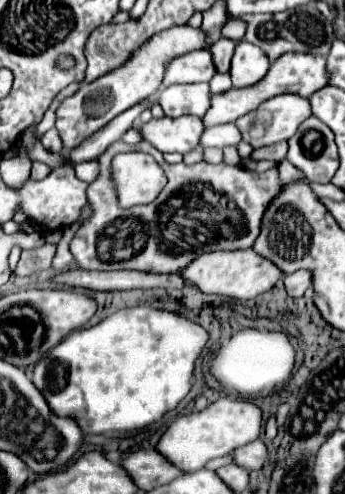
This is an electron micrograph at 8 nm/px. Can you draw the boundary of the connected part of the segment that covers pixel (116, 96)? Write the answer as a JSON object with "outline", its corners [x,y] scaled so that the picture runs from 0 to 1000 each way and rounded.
{"outline":[[[545,49],[504,53],[452,69],[452,77],[435,77],[435,85],[412,93],[412,101],[400,101],[400,109],[388,109],[388,117],[377,117],[365,134],[348,134],[342,142],[325,142],[319,150],[261,170],[232,170],[232,182],[214,194],[191,198],[162,231],[162,259],[174,267],[186,304],[232,296],[249,279],[301,259],[359,223],[441,198],[470,174],[470,142],[481,142],[481,117],[510,117],[516,109],[539,109],[568,97],[586,97],[586,61],[568,61]]]}

